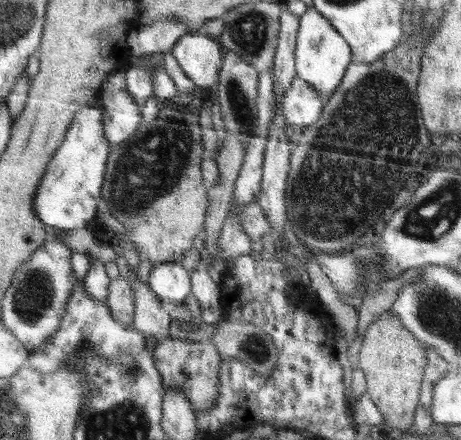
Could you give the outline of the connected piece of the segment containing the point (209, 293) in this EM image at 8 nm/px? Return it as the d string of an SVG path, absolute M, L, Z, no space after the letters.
M202 265L194 270L191 276L191 294L199 300L202 323L216 323L224 313L221 290L220 286L212 281L212 277Z

